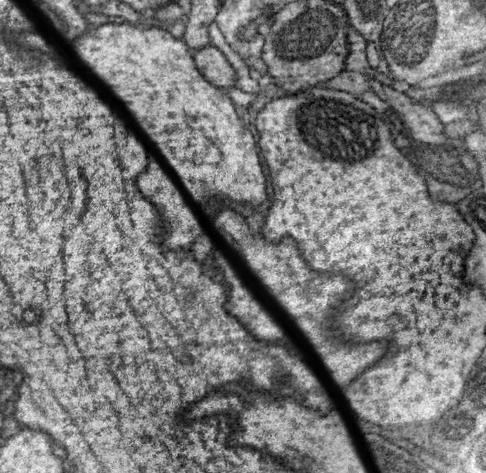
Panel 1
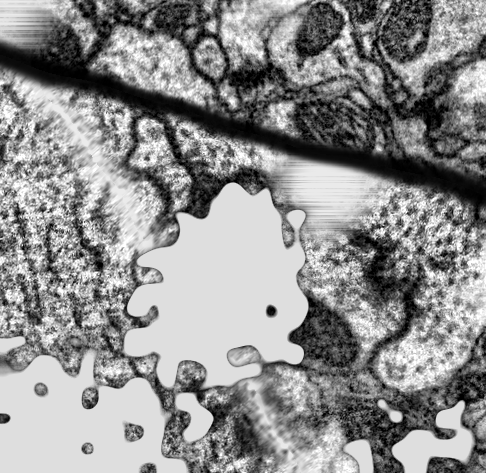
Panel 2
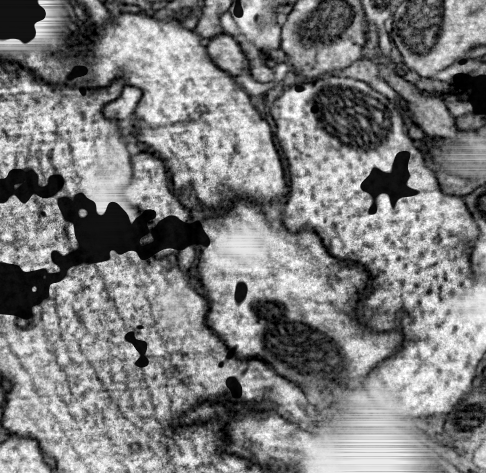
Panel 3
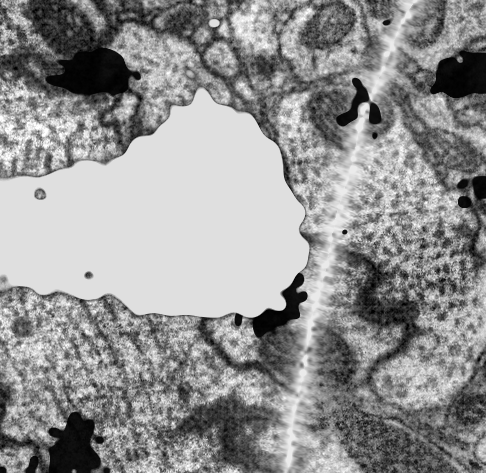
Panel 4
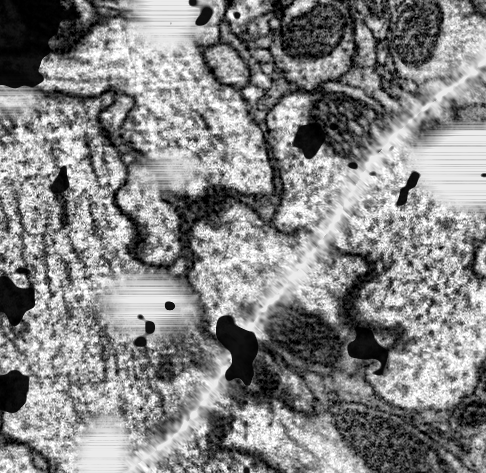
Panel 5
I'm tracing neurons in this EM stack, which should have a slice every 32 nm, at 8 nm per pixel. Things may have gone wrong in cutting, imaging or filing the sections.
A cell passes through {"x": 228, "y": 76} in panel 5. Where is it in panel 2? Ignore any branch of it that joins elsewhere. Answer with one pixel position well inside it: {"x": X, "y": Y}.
{"x": 208, "y": 56}

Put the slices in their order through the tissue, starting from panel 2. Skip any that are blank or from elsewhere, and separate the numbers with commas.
2, 4, 3, 1, 5

